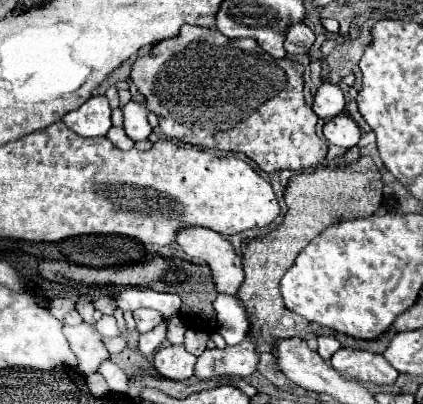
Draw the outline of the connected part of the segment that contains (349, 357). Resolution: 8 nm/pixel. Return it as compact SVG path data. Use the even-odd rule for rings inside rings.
M340 348L332 360L332 368L340 374L348 374L348 378L356 382L372 382L372 384L394 384L398 372L382 358L382 354L374 354L368 350L352 350Z

